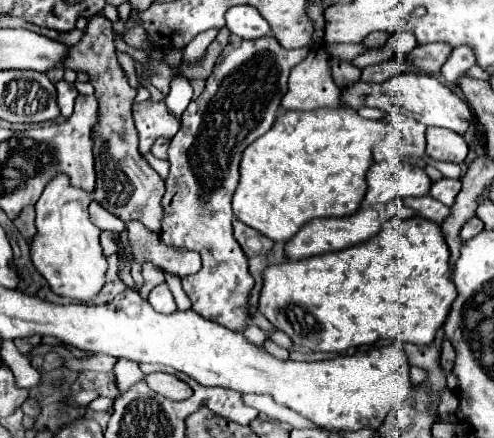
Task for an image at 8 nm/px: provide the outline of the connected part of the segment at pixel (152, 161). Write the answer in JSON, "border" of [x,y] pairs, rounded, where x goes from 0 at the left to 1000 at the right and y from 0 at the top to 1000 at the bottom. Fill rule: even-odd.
{"border":[[[306,349],[289,354],[294,368],[322,395],[322,404],[326,409],[334,409],[338,404],[338,395],[342,395],[342,372],[338,368],[318,368],[318,358],[310,358]]]}

